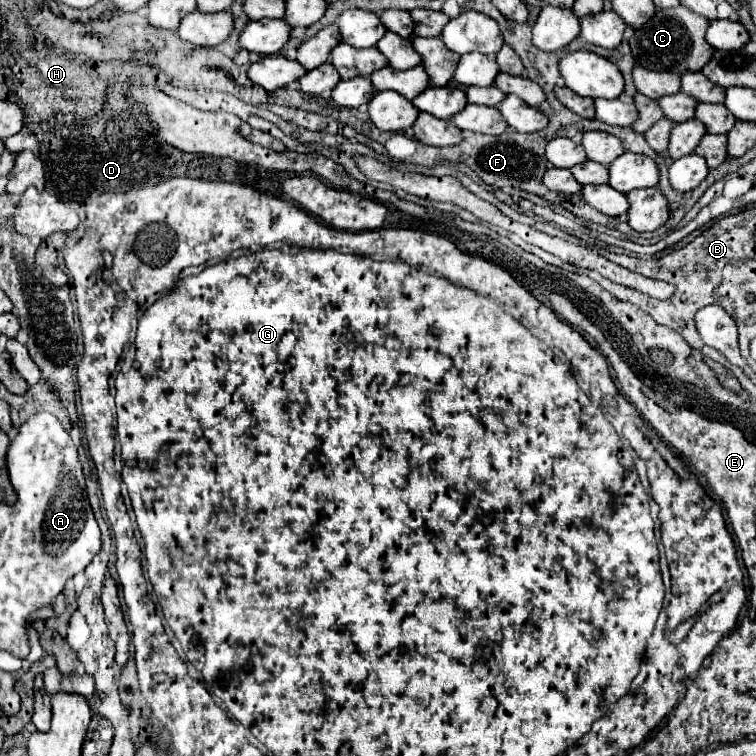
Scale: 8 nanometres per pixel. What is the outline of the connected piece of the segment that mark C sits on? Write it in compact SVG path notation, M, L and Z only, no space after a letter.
M685 6L657 10L639 30L635 30L629 44L637 64L643 68L657 72L675 72L675 74L695 72L701 70L701 66L705 66L705 62L709 62L709 58L715 52L705 42L707 26L709 26L707 18L701 18L691 10L685 10Z

